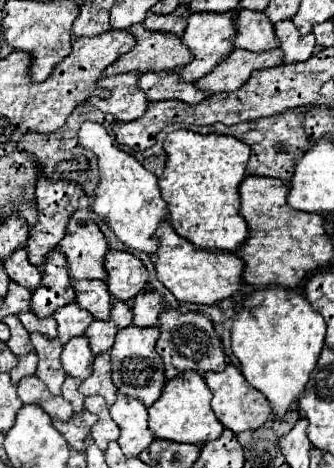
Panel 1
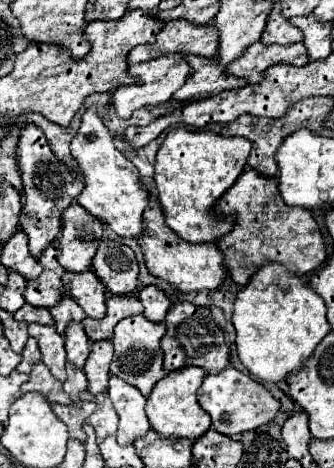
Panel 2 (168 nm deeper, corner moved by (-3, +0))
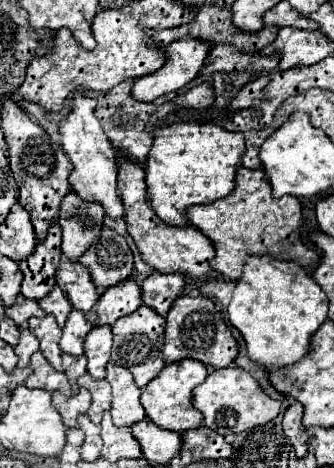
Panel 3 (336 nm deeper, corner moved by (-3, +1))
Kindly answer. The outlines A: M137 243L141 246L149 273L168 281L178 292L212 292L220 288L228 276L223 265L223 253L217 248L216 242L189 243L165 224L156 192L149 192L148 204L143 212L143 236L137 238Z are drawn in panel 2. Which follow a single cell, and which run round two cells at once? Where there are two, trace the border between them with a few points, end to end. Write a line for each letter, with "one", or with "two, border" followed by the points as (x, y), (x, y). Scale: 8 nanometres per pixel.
A: one

